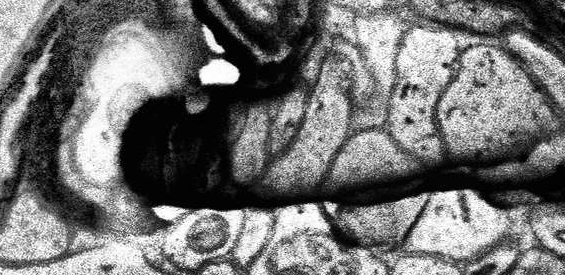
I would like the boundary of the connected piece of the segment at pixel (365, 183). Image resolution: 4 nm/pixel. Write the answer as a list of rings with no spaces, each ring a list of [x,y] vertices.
[[[362,128],[362,133],[354,132],[339,151],[329,172],[329,194],[323,197],[327,215],[338,230],[370,247],[408,242],[411,227],[419,223],[419,215],[429,202],[430,190],[421,182],[421,168],[422,162],[392,132]]]

